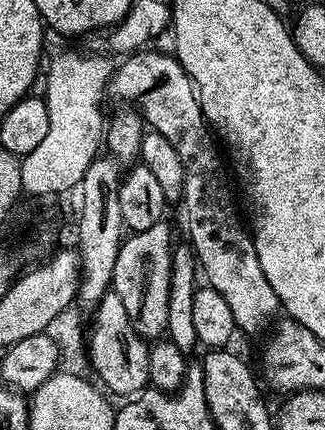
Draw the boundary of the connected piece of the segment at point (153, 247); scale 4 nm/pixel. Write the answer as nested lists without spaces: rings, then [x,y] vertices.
[[[160,221],[152,225],[152,228],[131,233],[123,241],[119,255],[116,256],[112,288],[116,296],[120,296],[132,328],[147,340],[161,339],[168,324],[172,241],[170,242],[170,230],[166,225],[165,221]]]

